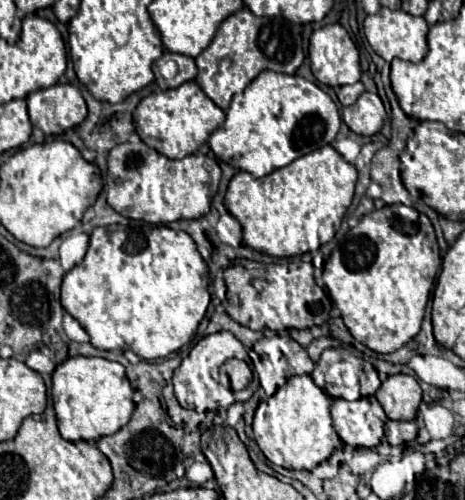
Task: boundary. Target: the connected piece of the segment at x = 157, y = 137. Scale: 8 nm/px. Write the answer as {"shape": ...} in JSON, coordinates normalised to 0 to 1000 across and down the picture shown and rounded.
{"shape":[[[417,162],[391,166],[378,178],[327,186],[305,198],[288,222],[288,246],[301,278],[361,318],[396,318],[400,310],[417,310],[482,238],[486,226]]]}

